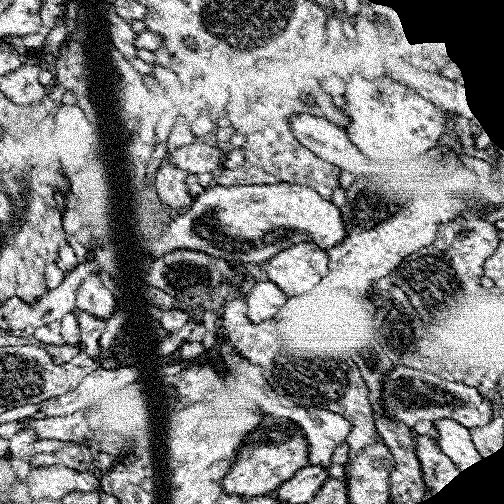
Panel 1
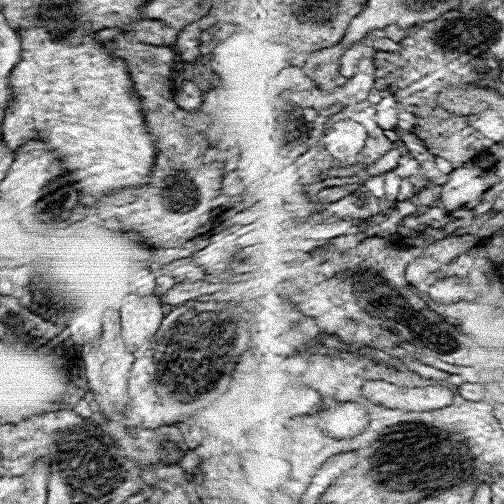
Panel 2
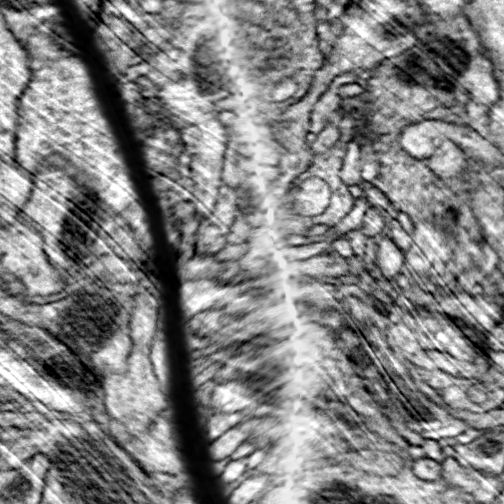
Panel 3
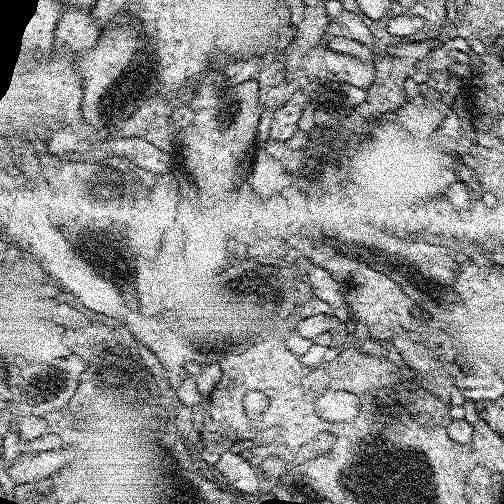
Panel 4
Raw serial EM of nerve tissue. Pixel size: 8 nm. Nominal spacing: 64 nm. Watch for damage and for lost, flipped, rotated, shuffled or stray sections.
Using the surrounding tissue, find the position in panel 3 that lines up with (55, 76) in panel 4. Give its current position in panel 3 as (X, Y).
(8, 228)

